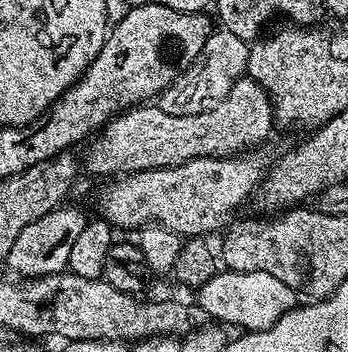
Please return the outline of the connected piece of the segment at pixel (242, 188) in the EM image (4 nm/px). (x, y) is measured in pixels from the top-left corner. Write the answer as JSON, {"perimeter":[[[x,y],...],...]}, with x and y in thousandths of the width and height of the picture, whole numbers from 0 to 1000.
{"perimeter":[[[710,429],[695,440],[661,446],[569,446],[543,452],[517,469],[489,469],[460,480],[420,480],[402,491],[368,491],[322,511],[319,526],[284,560],[282,614],[333,653],[379,651],[397,656],[417,639],[454,634],[514,665],[517,676],[592,676],[601,662],[618,662],[641,636],[649,642],[667,625],[664,602],[741,540],[773,480],[773,457],[744,438],[744,429]]]}

